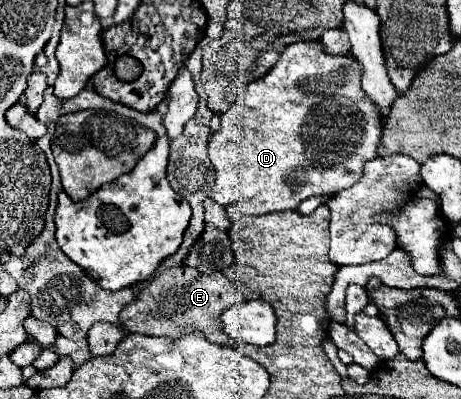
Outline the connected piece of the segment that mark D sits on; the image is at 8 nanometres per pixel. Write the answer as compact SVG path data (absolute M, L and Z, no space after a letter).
M297 41L289 47L285 47L285 51L281 53L281 59L277 61L277 65L265 77L249 83L247 95L243 95L233 105L229 105L229 111L225 111L225 113L215 113L213 111L214 115L209 124L212 133L208 139L207 153L209 160L213 163L217 179L215 179L215 185L213 185L211 199L215 203L223 205L223 207L227 207L231 203L237 203L237 205L241 205L241 211L245 215L265 215L265 213L273 213L273 211L297 209L303 199L317 197L317 195L333 199L341 189L351 187L353 183L357 183L361 173L363 173L363 165L377 157L377 145L379 145L379 139L383 135L383 123L381 123L381 117L379 117L381 115L379 107L373 101L369 101L367 93L361 89L361 75L363 75L363 69L359 67L359 61L355 59L353 53L331 55L323 49L321 41Z

